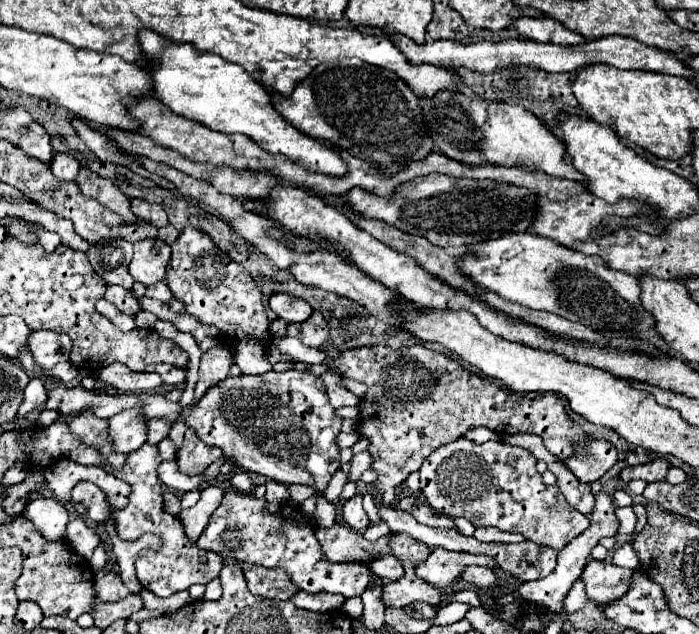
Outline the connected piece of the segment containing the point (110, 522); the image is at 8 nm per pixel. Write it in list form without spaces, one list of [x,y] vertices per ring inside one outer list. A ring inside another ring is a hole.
[[[113,513],[109,515],[109,519],[105,521],[105,529],[109,533],[109,539],[113,543],[113,553],[117,557],[117,565],[119,565],[119,577],[123,581],[123,585],[131,591],[131,593],[139,593],[141,591],[141,583],[135,577],[135,559],[137,553],[141,549],[145,549],[147,545],[151,545],[151,537],[139,537],[135,541],[125,541],[119,537],[117,529],[115,529],[115,519]]]

